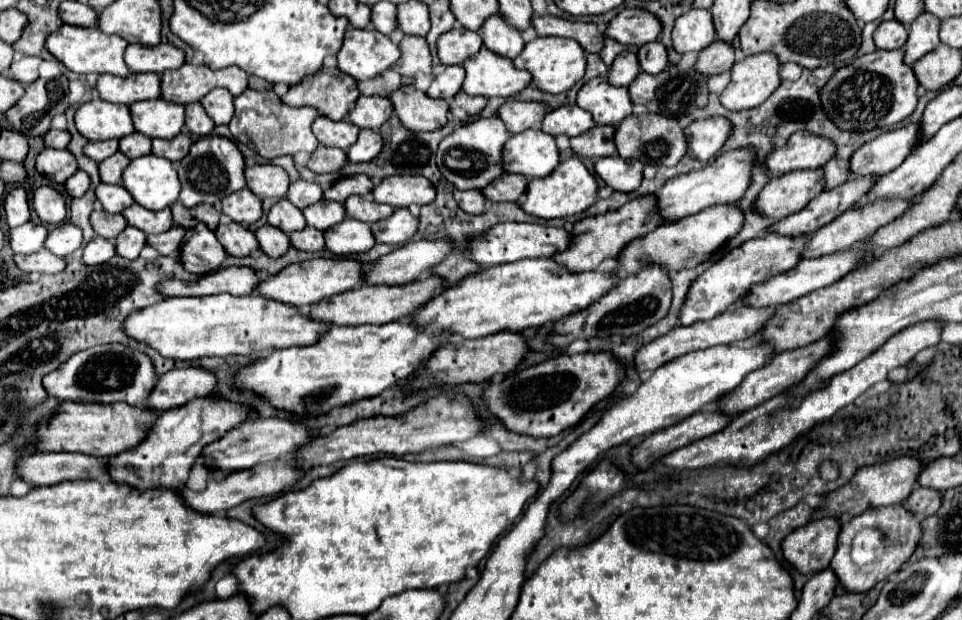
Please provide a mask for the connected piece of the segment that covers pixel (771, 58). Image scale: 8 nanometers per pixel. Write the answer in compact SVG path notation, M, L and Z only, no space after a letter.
M757 53L737 61L731 81L721 93L721 103L733 111L761 105L781 85L779 67L775 53Z

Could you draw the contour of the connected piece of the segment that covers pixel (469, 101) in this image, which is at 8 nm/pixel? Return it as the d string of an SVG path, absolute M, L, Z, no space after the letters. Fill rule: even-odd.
M457 93L449 105L449 111L455 119L459 119L461 123L465 123L467 119L479 115L483 111L483 107L487 105L485 97L469 97L467 93Z

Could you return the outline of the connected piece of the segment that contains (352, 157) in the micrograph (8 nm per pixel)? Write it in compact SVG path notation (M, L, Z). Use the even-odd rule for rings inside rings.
M361 129L357 143L347 149L347 157L349 157L349 161L363 163L363 161L371 161L373 157L377 157L381 153L381 149L383 149L381 133L373 131L373 129Z

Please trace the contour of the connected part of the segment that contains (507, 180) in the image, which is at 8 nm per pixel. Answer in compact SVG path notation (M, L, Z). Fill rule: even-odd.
M503 173L483 189L483 195L491 201L519 201L525 195L525 189L525 177L517 177L515 173Z

